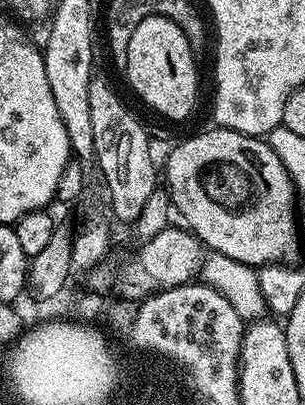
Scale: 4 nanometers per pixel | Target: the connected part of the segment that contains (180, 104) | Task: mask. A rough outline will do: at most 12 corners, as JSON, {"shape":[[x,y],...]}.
{"shape":[[173,20],[133,28],[127,82],[179,122],[199,94],[196,51]]}

